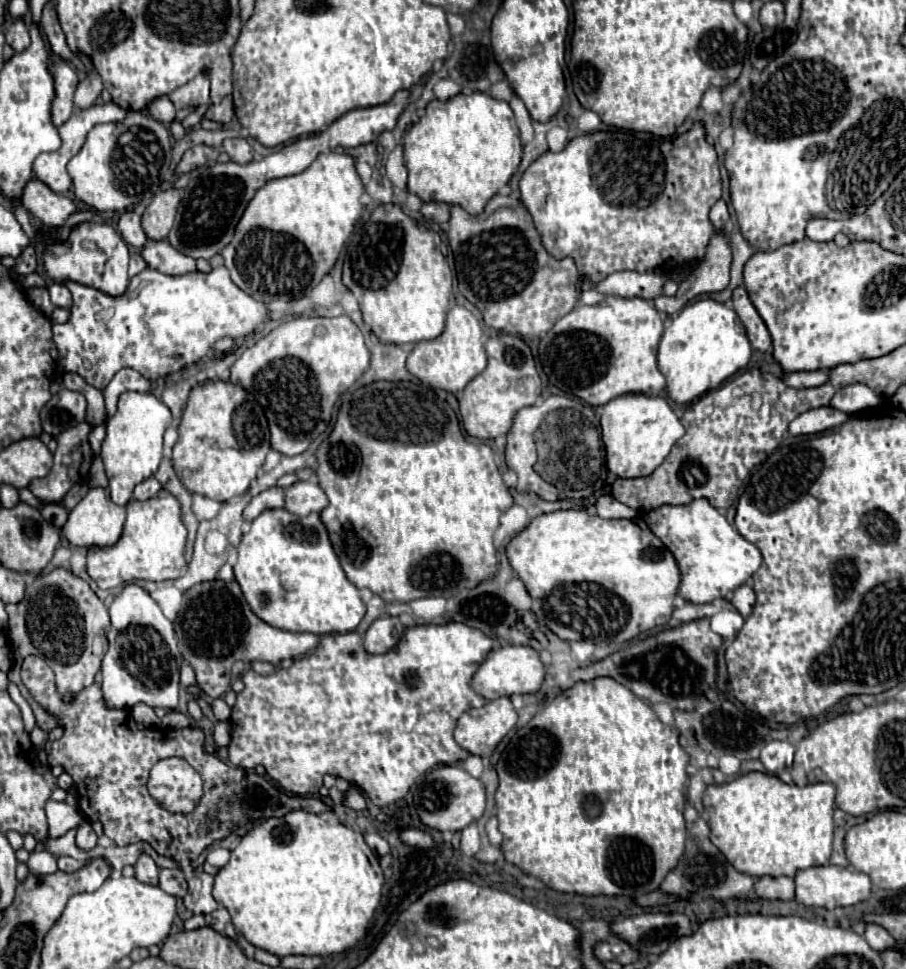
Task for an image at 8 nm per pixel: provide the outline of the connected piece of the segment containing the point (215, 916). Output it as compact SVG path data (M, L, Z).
M220 905L216 911L206 913L204 917L206 917L206 923L208 923L210 927L216 927L218 933L222 933L222 935L226 935L226 937L236 937L236 931L234 931L234 925L232 925L232 921L230 921L230 915L228 915L228 911L226 911L222 905Z

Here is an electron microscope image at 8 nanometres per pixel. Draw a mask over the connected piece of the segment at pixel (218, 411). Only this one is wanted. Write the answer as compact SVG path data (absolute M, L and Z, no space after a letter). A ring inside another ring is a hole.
M208 381L192 389L174 445L176 475L190 493L220 503L244 495L268 451L270 431L264 411L242 387L230 381Z

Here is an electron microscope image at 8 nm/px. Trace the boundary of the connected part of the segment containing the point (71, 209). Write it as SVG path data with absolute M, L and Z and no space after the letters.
M38 179L26 185L20 201L38 221L50 227L64 227L70 215L80 211L80 207L72 199L64 195L56 195Z

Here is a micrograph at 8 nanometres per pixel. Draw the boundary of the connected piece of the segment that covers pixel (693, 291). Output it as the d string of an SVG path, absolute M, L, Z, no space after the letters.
M716 231L708 241L706 255L702 257L702 261L698 261L694 271L680 283L678 293L674 297L658 295L654 299L654 307L658 311L674 315L694 297L726 289L730 281L730 263L732 263L730 241L724 231Z

